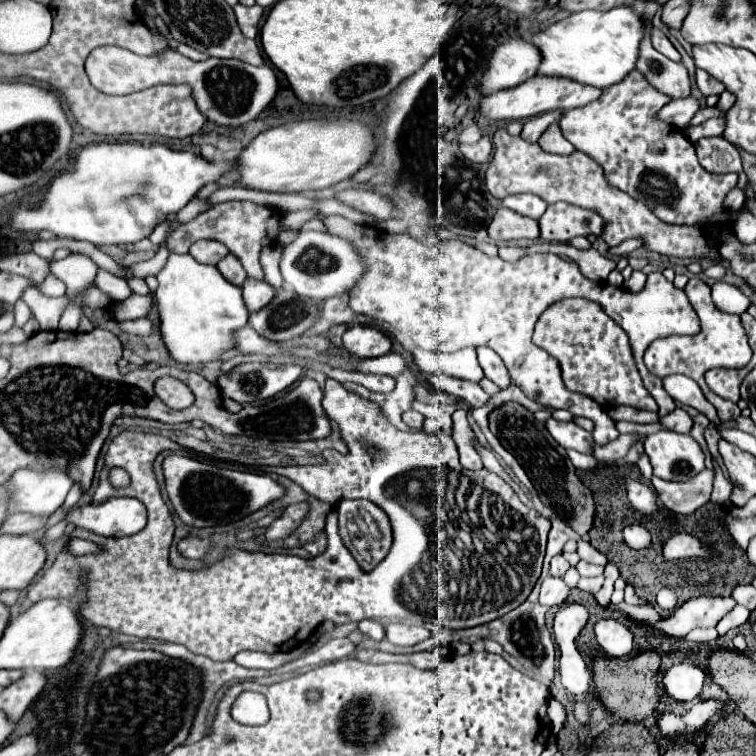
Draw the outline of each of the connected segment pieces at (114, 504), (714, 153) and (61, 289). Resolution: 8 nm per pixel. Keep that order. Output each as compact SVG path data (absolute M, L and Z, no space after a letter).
M132 497L108 499L102 505L93 503L75 507L62 520L62 525L73 523L104 537L128 537L144 529L148 511L142 501Z
M704 137L696 143L696 153L700 165L710 173L738 173L737 187L745 191L748 178L743 171L738 149L730 141L724 137Z
M48 275L48 279L40 285L40 291L48 297L60 297L66 293L66 285L60 279L56 279L54 275Z

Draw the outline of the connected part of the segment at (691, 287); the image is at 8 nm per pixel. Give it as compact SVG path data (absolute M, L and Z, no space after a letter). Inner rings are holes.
M692 277L686 285L686 295L688 295L696 315L700 317L700 331L696 335L670 335L664 339L656 339L644 355L644 363L646 363L648 371L660 379L666 375L672 375L672 373L682 373L682 375L692 377L704 391L706 399L716 407L720 421L732 421L732 419L740 417L740 407L728 399L718 397L714 391L710 391L710 387L704 381L704 373L714 367L742 368L750 361L752 349L750 349L746 333L740 325L740 317L718 311L710 299L710 287L706 283L702 283L702 279Z

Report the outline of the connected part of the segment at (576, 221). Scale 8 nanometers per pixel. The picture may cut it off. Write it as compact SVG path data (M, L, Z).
M564 203L548 205L546 213L540 217L540 237L554 243L568 243L578 235L586 237L590 233L600 237L603 228L604 220L597 213Z

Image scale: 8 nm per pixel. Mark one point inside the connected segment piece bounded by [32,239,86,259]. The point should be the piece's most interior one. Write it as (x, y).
(45, 248)

